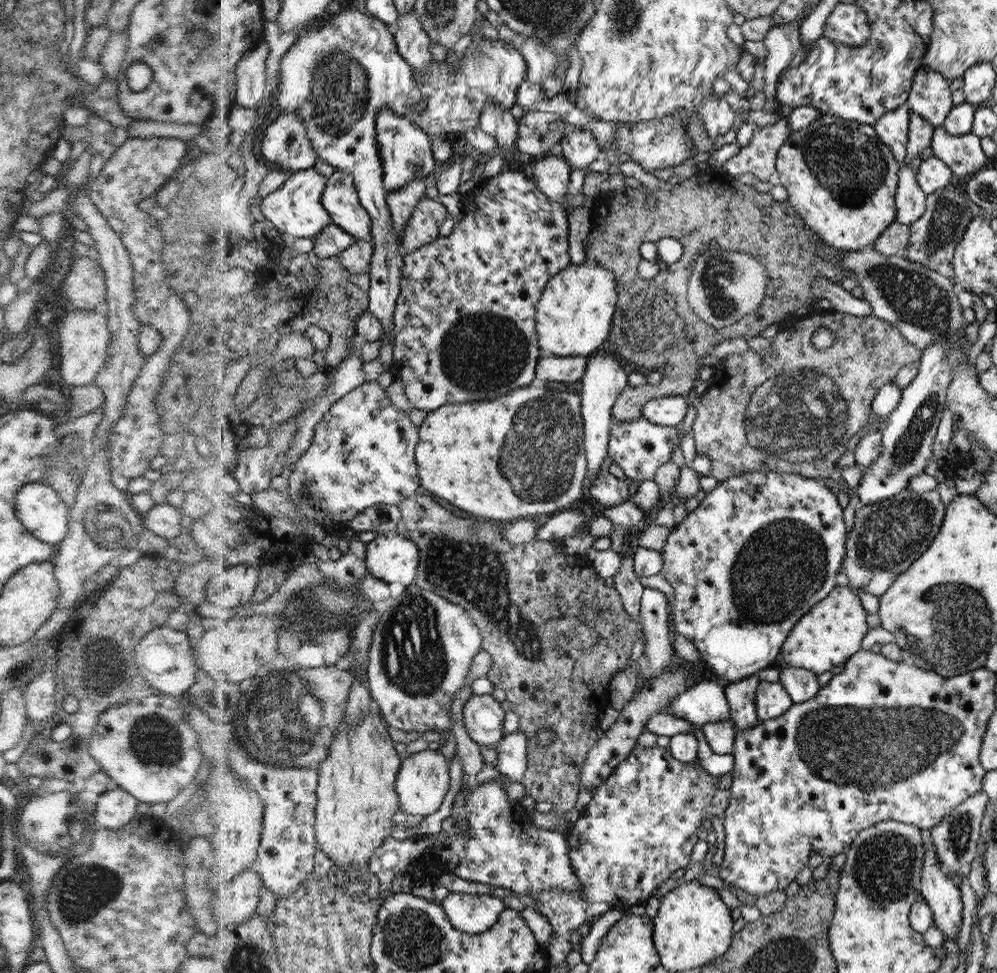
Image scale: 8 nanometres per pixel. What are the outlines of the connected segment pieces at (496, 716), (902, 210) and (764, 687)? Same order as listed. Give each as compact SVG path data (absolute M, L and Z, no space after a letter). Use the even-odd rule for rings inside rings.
M491 694L473 695L464 706L464 729L471 739L480 746L491 749L506 736L504 712Z
M910 165L900 167L898 190L895 192L896 209L899 210L896 223L910 226L920 219L926 213L926 197Z
M761 680L756 688L755 705L758 706L760 722L779 719L787 713L795 702L791 700L787 689L780 682L769 682Z

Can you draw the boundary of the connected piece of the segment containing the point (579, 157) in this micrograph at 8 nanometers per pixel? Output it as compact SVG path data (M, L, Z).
M572 127L559 146L572 169L584 168L602 156L602 150L595 143L593 134L582 127Z

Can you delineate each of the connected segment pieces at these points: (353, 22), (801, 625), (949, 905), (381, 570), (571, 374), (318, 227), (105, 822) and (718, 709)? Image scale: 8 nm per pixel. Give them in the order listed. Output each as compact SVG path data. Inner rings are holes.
M350 8L330 16L328 20L320 20L319 23L313 25L307 32L302 32L300 37L296 40L294 45L286 53L281 61L281 73L280 73L280 84L279 84L279 104L283 112L298 111L309 124L309 133L311 139L315 142L315 147L319 153L319 158L325 160L329 164L333 165L336 169L346 169L350 171L355 176L355 181L357 187L359 188L359 195L363 201L364 207L369 210L372 219L374 220L374 230L373 230L373 244L376 246L376 254L372 261L372 288L371 288L371 308L372 312L383 320L385 328L391 329L395 333L395 312L397 311L397 304L399 303L399 298L402 292L402 279L404 279L404 265L406 254L402 249L402 245L398 242L398 234L394 232L394 222L392 222L392 212L390 212L389 202L389 190L385 187L385 166L383 158L381 157L379 140L377 137L377 118L380 114L382 107L392 107L397 113L400 113L403 117L409 118L410 120L415 120L432 138L444 137L445 139L452 140L457 136L464 136L468 130L471 128L479 128L479 116L483 111L484 107L494 103L495 105L500 105L504 110L510 111L513 104L516 103L516 91L519 90L520 84L524 82L525 76L527 75L527 61L524 60L523 53L519 51L518 47L514 43L510 43L507 40L490 41L490 39L484 39L475 44L472 42L470 46L466 49L464 53L464 58L460 62L460 70L455 72L452 67L446 63L444 60L442 63L433 60L433 65L431 70L425 74L425 76L417 76L415 74L413 66L400 54L396 34L396 26L387 24L383 20L376 18L375 16L367 16L364 12L360 10L354 10ZM412 104L418 106L418 110L412 110Z
M844 585L836 587L826 599L816 603L798 623L792 627L783 644L784 662L790 667L806 669L817 675L829 671L834 666L844 665L858 652L860 642L868 630L866 609L862 608L860 598Z
M930 839L927 848L927 859L923 864L923 886L919 892L929 904L934 926L941 930L946 938L958 938L958 930L962 924L962 902L960 890L948 878L946 870L941 866L935 844Z
M398 532L378 535L369 544L367 565L395 588L412 584L420 570L421 550L415 540Z
M580 356L544 357L539 360L537 378L539 383L578 382L587 370L587 358Z
M315 167L296 171L280 190L263 198L260 206L262 215L291 239L315 239L334 224L332 214L328 212L323 201L328 183L328 176L320 174Z
M117 786L116 790L100 796L96 804L96 822L106 829L124 829L134 816L138 818L138 803L137 798Z
M712 678L690 686L673 700L669 708L673 716L698 726L730 721L731 716L724 683Z

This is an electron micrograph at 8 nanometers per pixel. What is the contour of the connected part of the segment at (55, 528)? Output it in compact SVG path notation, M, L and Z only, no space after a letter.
M31 482L16 494L16 516L38 540L60 544L68 530L69 510L51 484Z

